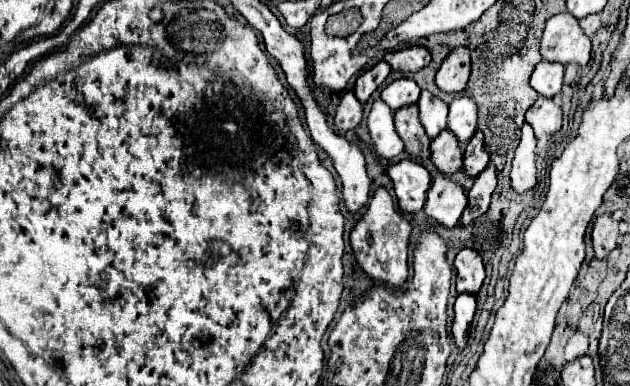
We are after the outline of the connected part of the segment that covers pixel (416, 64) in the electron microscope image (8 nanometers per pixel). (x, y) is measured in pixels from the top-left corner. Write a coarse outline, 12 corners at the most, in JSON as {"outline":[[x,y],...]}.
{"outline":[[424,47],[386,53],[392,71],[416,73],[430,63]]}

